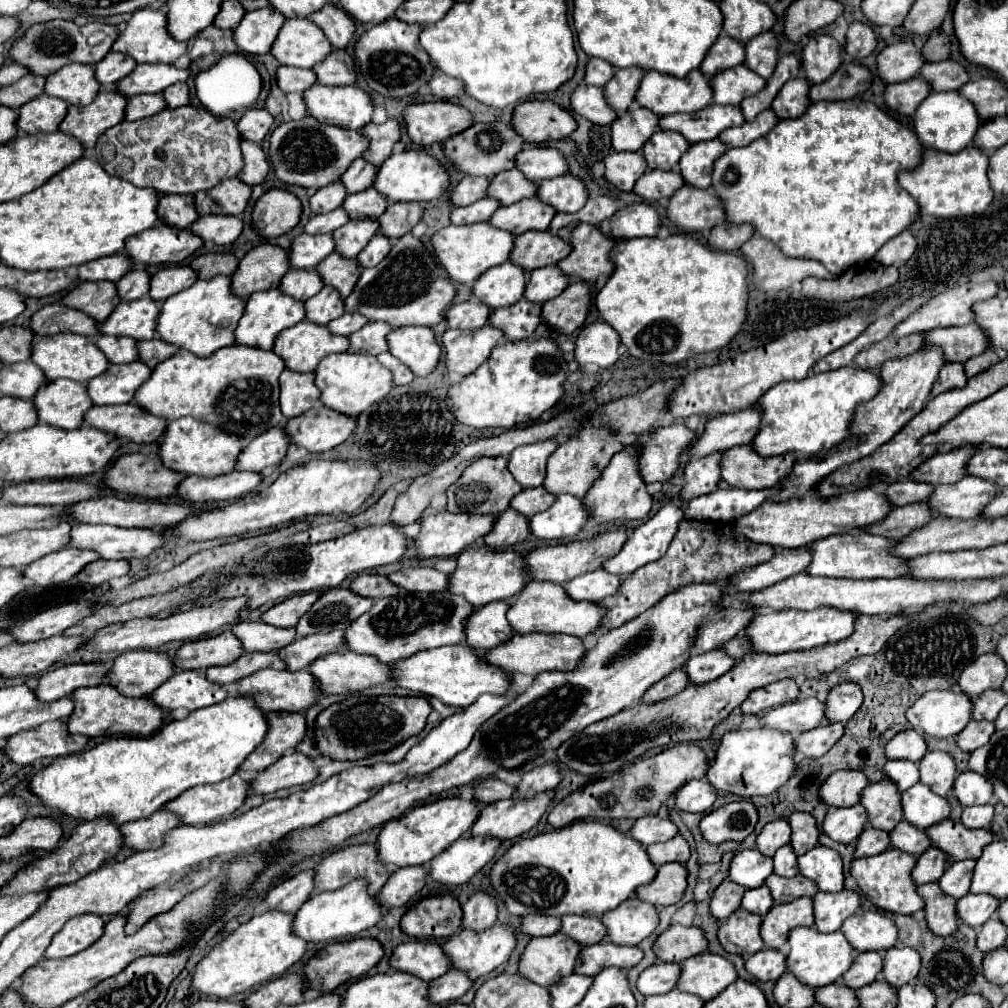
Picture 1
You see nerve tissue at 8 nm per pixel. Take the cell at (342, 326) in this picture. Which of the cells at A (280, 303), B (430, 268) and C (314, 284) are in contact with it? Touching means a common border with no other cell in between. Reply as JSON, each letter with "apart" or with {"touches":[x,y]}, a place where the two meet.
{"A":"apart","B":{"touches":[359,313]},"C":"apart"}

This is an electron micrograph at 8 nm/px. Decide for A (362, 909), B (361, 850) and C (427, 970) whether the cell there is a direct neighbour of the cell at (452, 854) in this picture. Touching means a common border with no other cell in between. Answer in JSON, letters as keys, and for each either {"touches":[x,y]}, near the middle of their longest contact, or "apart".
{"A":"apart","B":"apart","C":"apart"}

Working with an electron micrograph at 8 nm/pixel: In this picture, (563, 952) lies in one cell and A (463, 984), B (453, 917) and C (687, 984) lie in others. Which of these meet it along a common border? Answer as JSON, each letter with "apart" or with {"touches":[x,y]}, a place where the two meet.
{"A":"apart","B":"apart","C":"apart"}

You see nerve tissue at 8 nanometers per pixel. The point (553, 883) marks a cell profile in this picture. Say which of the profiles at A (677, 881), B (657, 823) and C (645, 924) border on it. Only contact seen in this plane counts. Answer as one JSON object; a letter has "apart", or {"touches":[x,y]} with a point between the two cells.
{"A":{"touches":[647,883]},"B":{"touches":[636,840]},"C":{"touches":[618,905]}}

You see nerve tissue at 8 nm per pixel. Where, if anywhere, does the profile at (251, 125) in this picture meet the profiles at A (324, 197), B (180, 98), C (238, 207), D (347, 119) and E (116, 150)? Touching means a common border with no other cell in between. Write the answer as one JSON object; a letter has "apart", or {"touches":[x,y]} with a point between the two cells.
{"A":"apart","B":"apart","C":"apart","D":"apart","E":{"touches":[239,131]}}

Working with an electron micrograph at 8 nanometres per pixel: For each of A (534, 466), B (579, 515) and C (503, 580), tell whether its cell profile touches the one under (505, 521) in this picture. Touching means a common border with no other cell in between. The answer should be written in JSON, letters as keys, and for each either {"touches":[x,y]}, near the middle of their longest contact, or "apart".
{"A":"apart","B":{"touches":[529,526]},"C":{"touches":[494,548]}}

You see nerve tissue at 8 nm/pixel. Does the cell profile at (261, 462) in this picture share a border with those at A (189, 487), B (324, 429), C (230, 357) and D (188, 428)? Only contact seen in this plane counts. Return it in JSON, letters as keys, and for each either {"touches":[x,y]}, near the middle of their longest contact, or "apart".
{"A":{"touches":[249,470]},"B":{"touches":[286,434]},"C":{"touches":[263,432]},"D":{"touches":[238,456]}}

